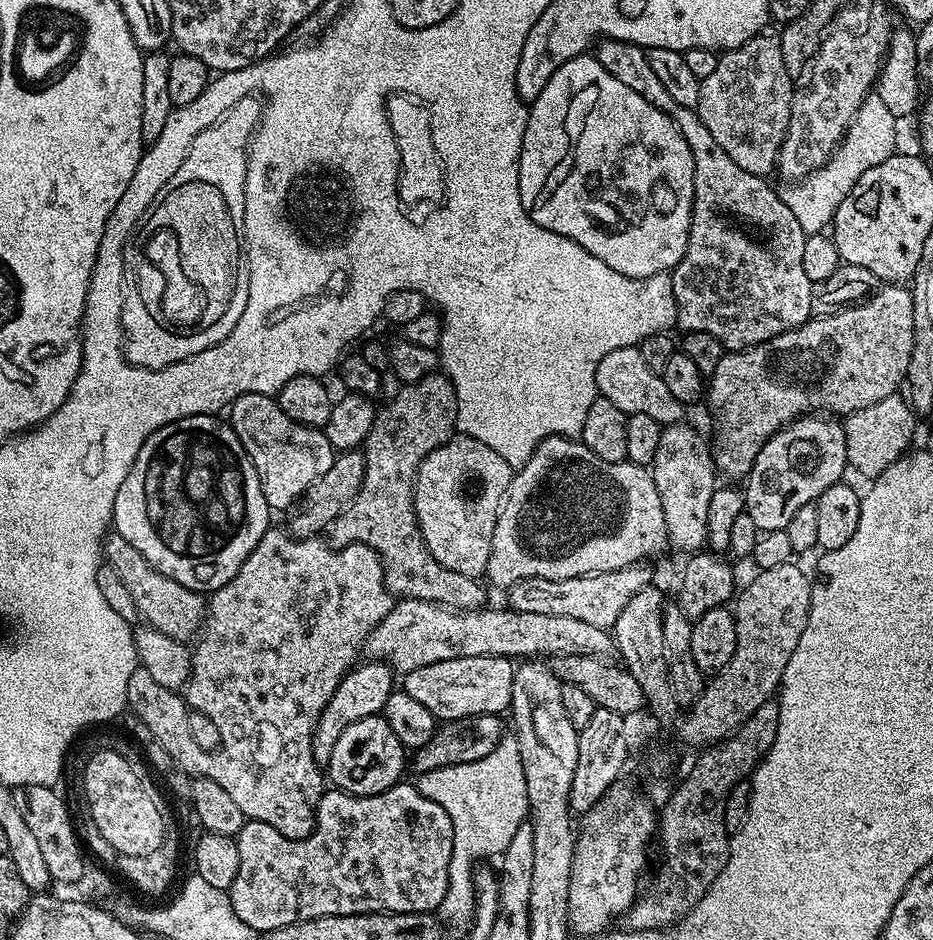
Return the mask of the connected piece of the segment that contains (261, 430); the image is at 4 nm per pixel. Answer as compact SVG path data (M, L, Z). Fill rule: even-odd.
M253 392L242 394L227 409L226 420L258 474L258 482L269 509L291 508L301 494L319 476L326 474L326 470L330 470L336 461L337 453L330 446L323 430L286 418L276 396Z

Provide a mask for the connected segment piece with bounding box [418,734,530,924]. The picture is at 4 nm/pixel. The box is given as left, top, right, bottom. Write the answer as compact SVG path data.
M505 735L498 746L486 754L486 758L425 772L419 779L420 793L438 802L438 806L450 814L450 822L454 826L454 850L450 858L448 889L438 909L439 919L449 920L452 924L471 921L475 910L473 869L487 861L487 856L496 858L503 854L506 846L510 846L510 838L514 838L514 830L525 823L530 812L526 774L522 770L518 742L512 735Z

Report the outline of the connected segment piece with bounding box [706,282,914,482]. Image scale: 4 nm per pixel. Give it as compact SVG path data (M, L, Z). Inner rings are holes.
M892 282L877 287L869 299L855 306L823 318L809 318L802 326L783 332L764 344L745 348L743 352L729 351L722 362L718 362L718 370L714 370L706 384L706 400L708 396L708 408L712 411L710 447L717 473L721 477L729 476L732 482L743 481L766 441L793 420L809 414L835 414L847 418L858 410L866 410L866 406L874 406L874 402L882 402L882 398L897 395L899 388L896 387L905 383L913 350L912 289Z

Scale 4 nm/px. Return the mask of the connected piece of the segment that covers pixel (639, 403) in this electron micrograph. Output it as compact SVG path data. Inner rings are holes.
M639 347L619 348L606 354L606 358L598 362L596 390L599 395L614 402L614 406L618 406L618 410L622 410L628 416L647 414L662 426L679 424L685 419L685 405L680 404L678 398L670 394L670 390L666 390L663 375L646 366Z

